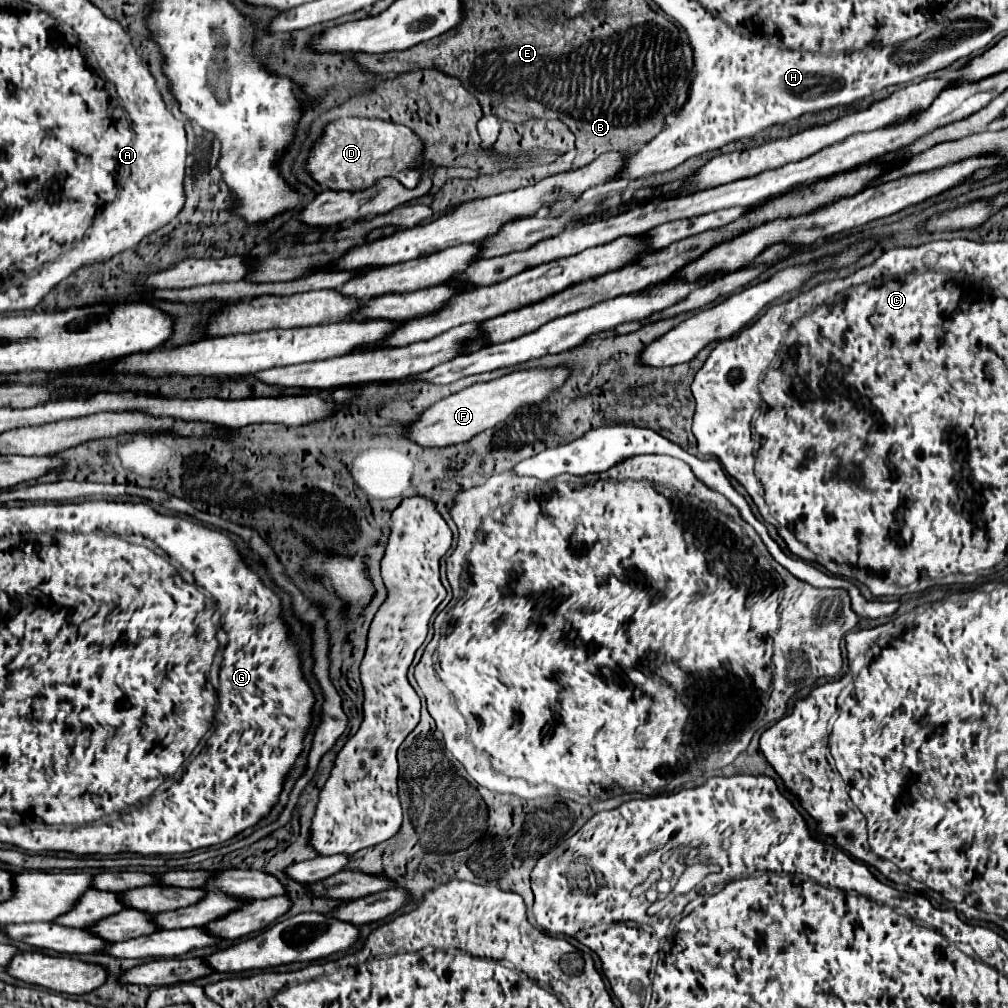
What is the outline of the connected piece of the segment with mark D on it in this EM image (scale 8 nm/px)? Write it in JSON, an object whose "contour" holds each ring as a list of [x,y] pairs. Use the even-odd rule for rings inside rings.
{"contour":[[[343,117],[327,125],[323,137],[315,143],[315,151],[309,157],[307,169],[317,183],[327,189],[347,189],[361,191],[363,187],[371,187],[375,179],[381,177],[397,177],[405,187],[415,187],[419,179],[419,171],[411,169],[419,161],[423,153],[423,145],[411,129],[387,123],[381,119],[359,119],[359,117]]]}

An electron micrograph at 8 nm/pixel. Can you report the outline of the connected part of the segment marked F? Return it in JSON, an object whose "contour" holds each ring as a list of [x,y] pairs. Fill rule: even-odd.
{"contour":[[[567,365],[537,367],[537,369],[513,371],[509,375],[503,375],[499,379],[493,379],[487,383],[475,383],[459,393],[449,395],[447,399],[435,403],[433,407],[429,407],[421,415],[421,419],[417,419],[409,427],[407,437],[423,447],[447,447],[447,445],[455,445],[455,443],[465,443],[465,439],[471,439],[477,433],[495,427],[499,421],[505,421],[521,405],[543,403],[545,399],[549,399],[549,395],[553,391],[561,389],[567,383],[571,373],[573,373],[573,369]]]}

